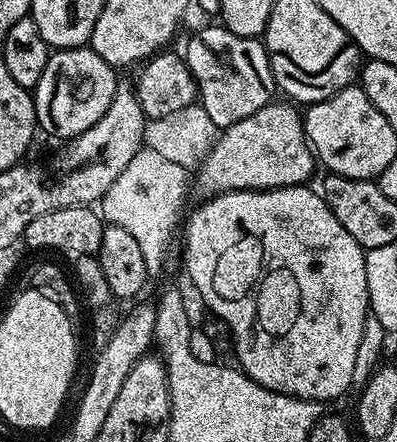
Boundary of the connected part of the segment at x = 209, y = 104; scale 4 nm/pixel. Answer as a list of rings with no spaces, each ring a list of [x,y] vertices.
[[[223,26],[200,28],[189,38],[182,55],[196,83],[198,103],[218,130],[250,118],[273,99],[272,71],[263,39],[239,36]]]

